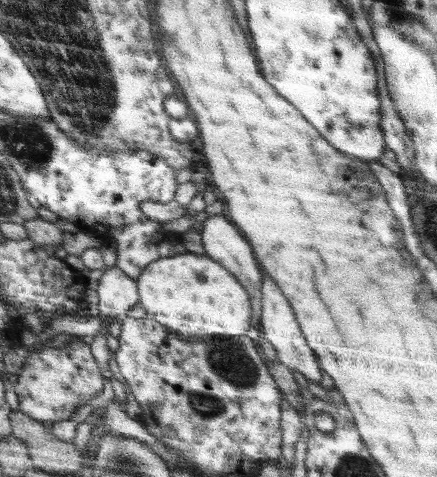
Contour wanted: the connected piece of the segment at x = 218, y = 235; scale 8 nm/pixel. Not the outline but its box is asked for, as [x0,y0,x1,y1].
[202,214,262,342]

